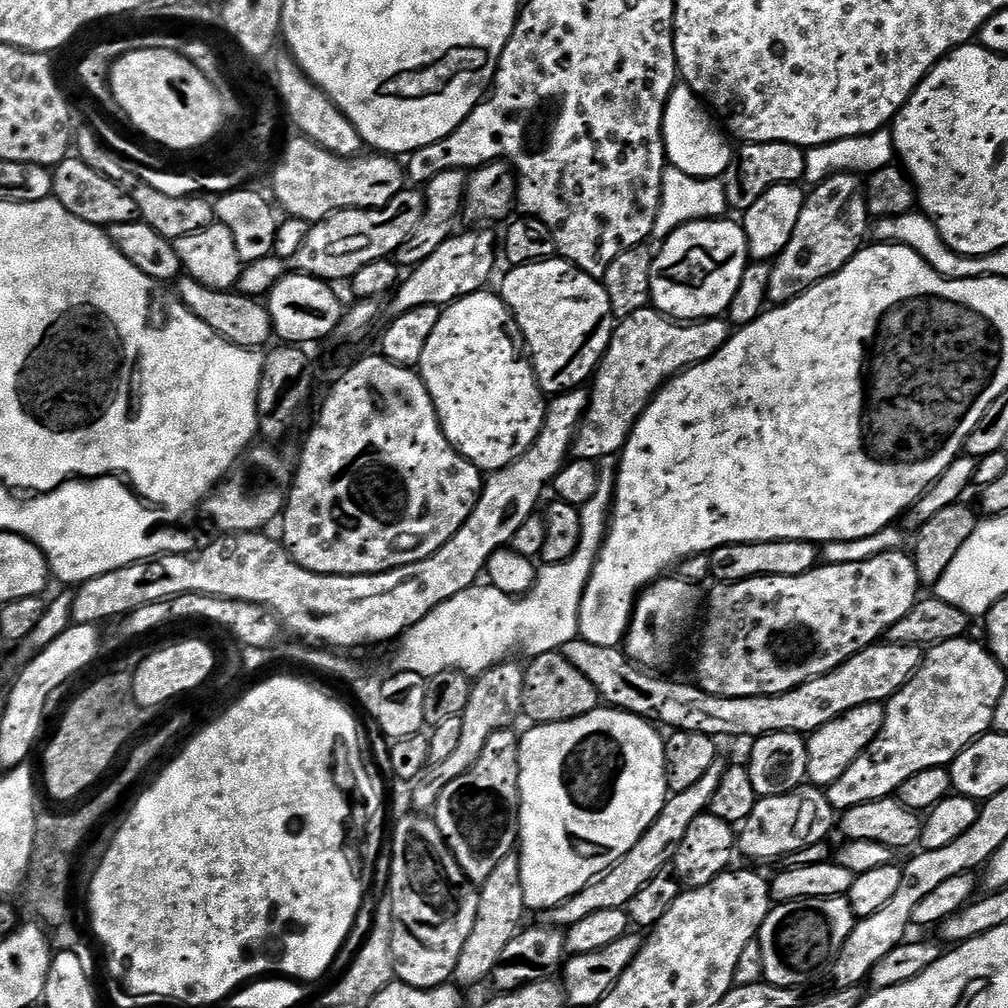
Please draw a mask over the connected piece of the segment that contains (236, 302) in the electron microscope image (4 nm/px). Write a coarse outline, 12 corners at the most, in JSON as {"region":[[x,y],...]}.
{"region":[[187,274],[174,291],[214,334],[260,350],[273,339],[263,299],[210,290]]}

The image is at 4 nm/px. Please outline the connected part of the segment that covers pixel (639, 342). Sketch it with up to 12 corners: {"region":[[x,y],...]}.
{"region":[[623,317],[578,429],[619,453],[653,396],[710,359],[724,318]]}

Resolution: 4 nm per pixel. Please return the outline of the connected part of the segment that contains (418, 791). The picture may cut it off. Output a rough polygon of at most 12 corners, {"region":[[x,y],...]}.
{"region":[[523,667],[475,677],[462,738],[411,785],[416,810],[435,809],[495,732],[521,719]]}

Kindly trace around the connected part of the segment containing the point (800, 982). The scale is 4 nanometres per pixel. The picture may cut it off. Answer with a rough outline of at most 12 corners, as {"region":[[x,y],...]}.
{"region":[[847,896],[769,907],[764,980],[804,986],[857,919]]}

